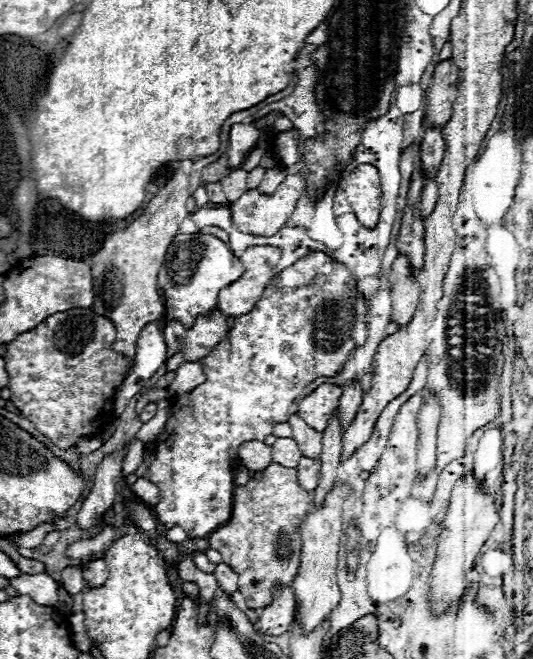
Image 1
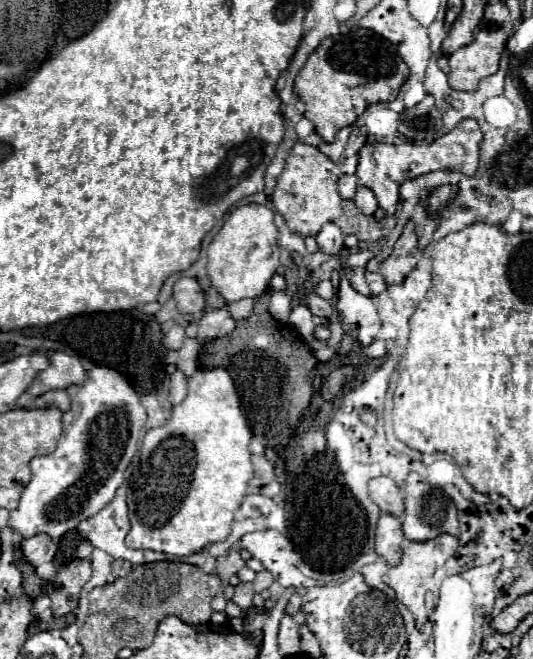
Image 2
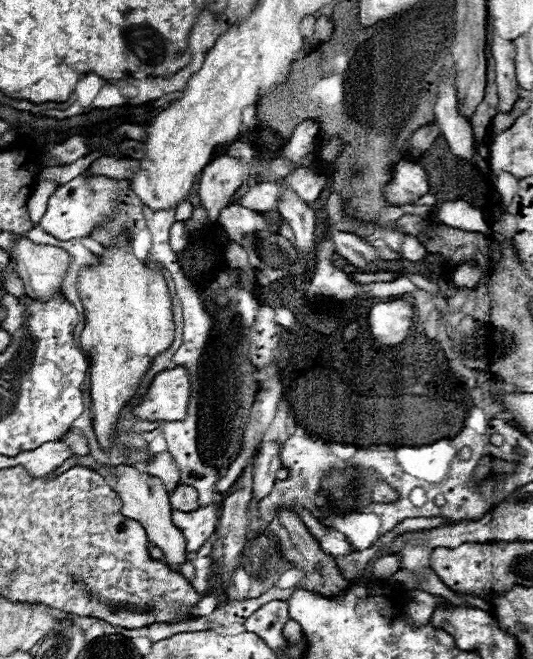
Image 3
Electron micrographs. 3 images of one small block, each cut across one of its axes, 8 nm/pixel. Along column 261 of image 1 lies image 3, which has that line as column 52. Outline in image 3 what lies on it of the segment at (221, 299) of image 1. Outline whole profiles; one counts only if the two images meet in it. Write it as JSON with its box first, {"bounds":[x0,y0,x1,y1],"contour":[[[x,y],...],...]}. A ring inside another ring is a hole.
{"bounds":[14,236,72,300],"contour":[[[26,236],[16,242],[14,268],[32,300],[50,300],[62,290],[62,282],[72,264],[72,256],[48,244],[34,244]]]}

